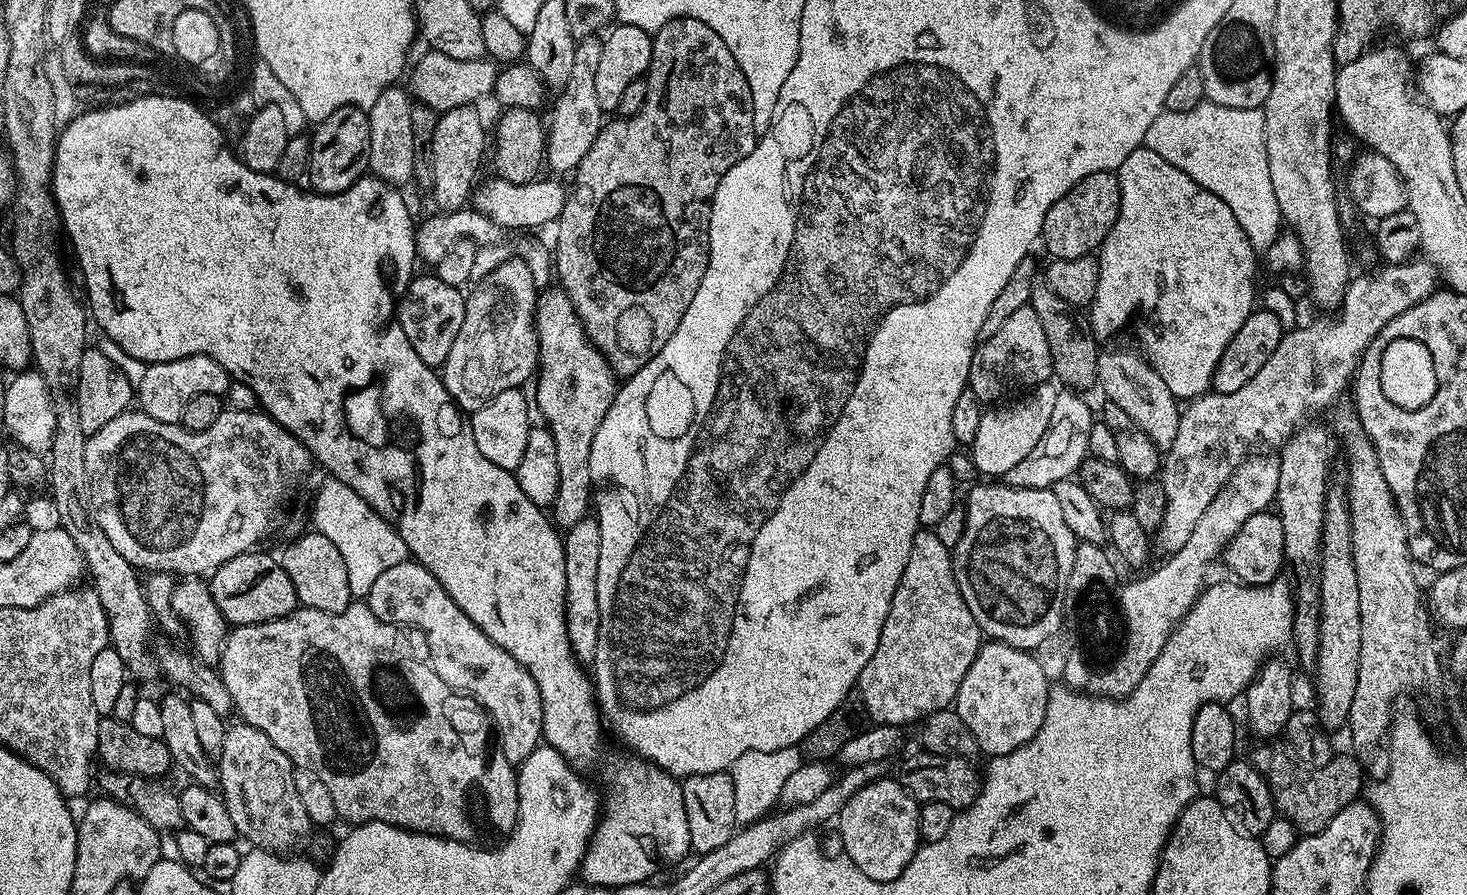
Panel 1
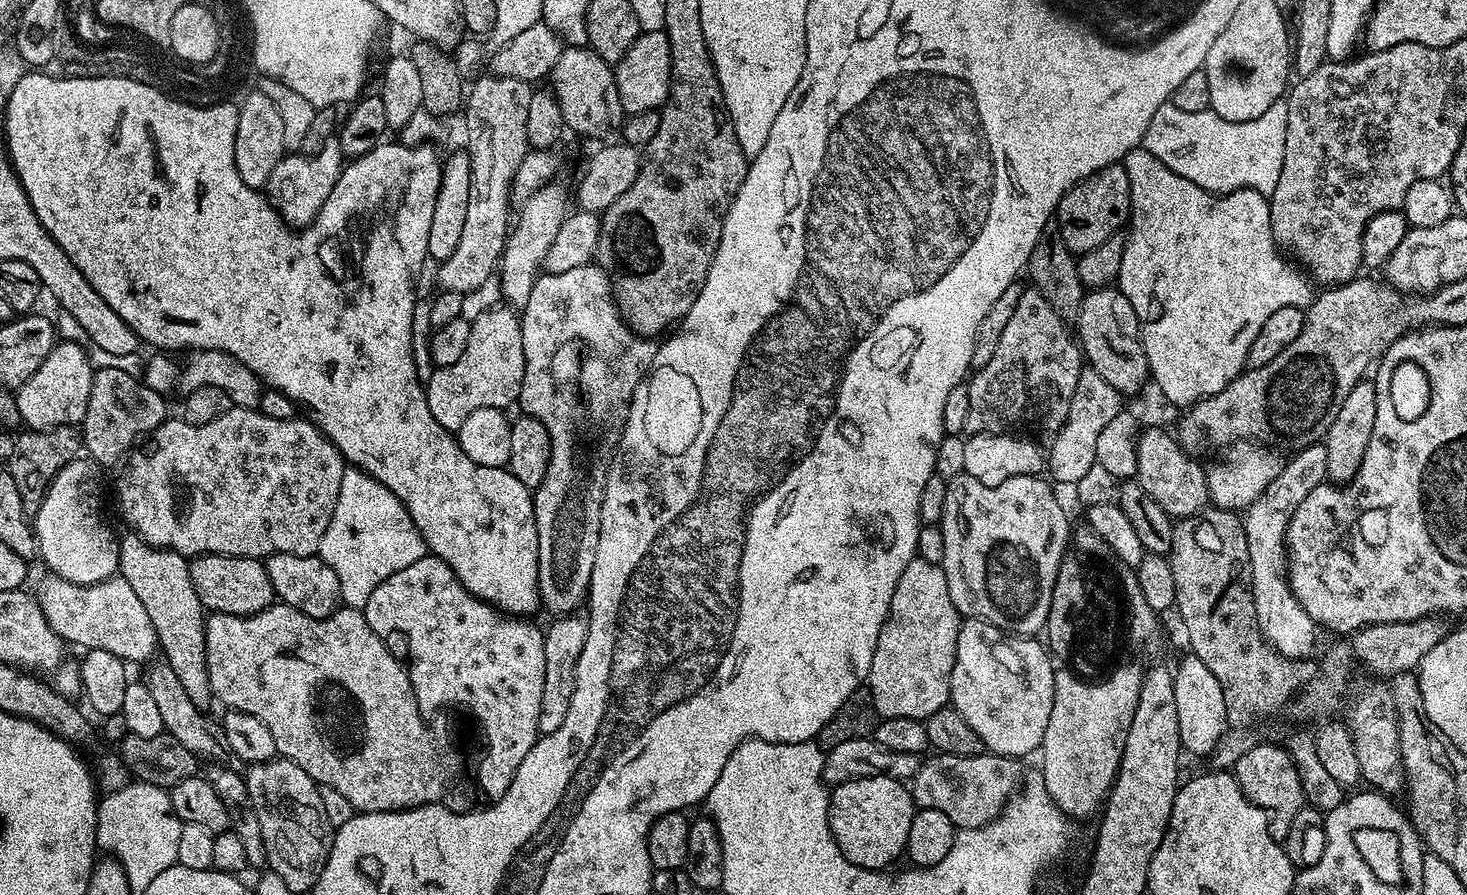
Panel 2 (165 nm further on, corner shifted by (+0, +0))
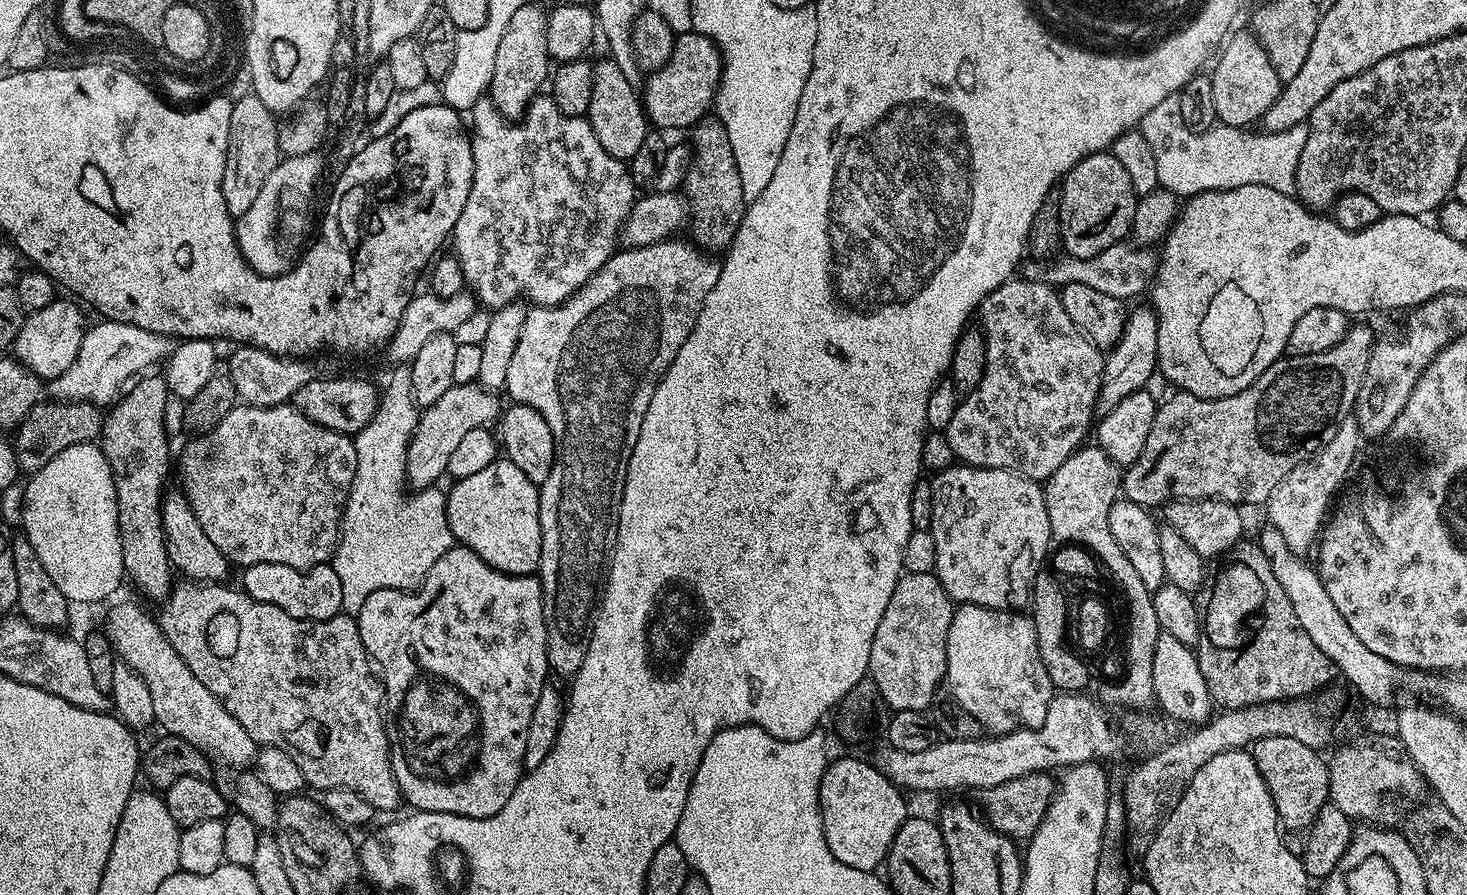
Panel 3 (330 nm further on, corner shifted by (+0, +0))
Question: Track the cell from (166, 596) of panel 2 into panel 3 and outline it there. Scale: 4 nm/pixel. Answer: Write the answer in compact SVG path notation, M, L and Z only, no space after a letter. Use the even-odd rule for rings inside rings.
M152 374L141 375L107 409L98 443L114 474L122 562L127 579L140 587L142 595L163 602L174 587L174 569L166 554L160 512L160 502L166 491L164 475L168 472L168 432L164 429L164 415L168 412L170 393L163 375L148 375Z

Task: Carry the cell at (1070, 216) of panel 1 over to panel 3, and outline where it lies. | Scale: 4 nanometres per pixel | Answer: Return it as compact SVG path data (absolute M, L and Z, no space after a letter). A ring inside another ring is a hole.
M1111 151L1095 152L1082 162L1078 162L1064 175L1058 188L1060 197L1060 239L1062 248L1069 256L1078 258L1094 258L1094 254L1102 254L1110 246L1121 243L1131 233L1132 219L1136 217L1136 201L1138 190L1134 182L1130 182L1130 174L1122 167L1122 162L1112 156Z

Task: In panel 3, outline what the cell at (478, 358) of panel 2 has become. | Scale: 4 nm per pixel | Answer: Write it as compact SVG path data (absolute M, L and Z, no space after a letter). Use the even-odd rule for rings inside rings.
M479 383L472 384L453 384L450 390L446 390L446 394L442 394L442 398L438 398L438 402L434 402L434 406L423 409L419 413L416 421L416 431L411 433L410 440L412 445L409 446L408 452L402 456L402 472L408 475L408 480L413 485L413 489L419 490L422 488L433 487L437 483L436 479L442 477L448 471L448 463L450 462L450 454L459 444L462 443L462 438L470 430L482 428L492 423L501 415L502 404L495 400L493 393L487 388L480 387Z

